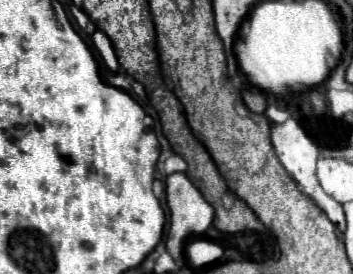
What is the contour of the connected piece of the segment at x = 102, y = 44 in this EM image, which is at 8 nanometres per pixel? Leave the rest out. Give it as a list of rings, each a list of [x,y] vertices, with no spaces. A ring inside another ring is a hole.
[[[96,29],[96,31],[94,31],[94,35],[92,35],[92,39],[94,39],[94,45],[96,45],[96,49],[98,49],[100,57],[104,59],[106,67],[108,67],[110,71],[116,71],[116,69],[118,69],[116,53],[114,53],[112,43],[110,43],[110,39],[106,37],[106,33],[102,33],[102,31],[98,31],[98,29]]]

